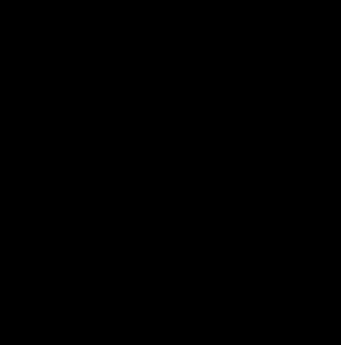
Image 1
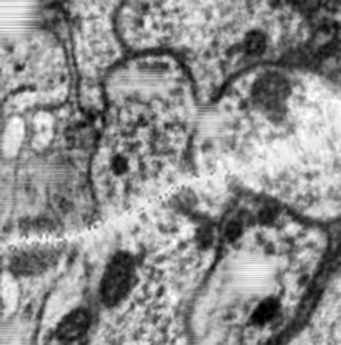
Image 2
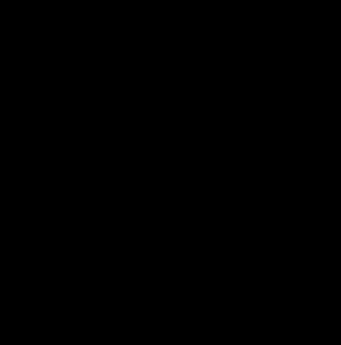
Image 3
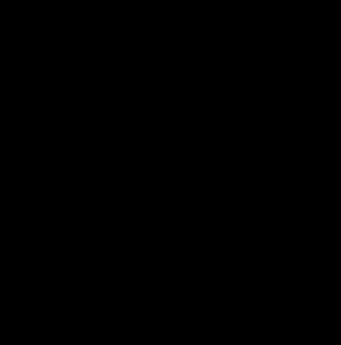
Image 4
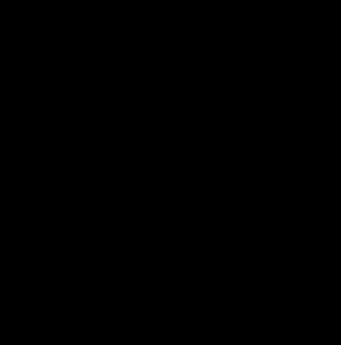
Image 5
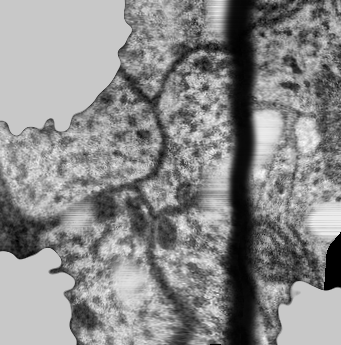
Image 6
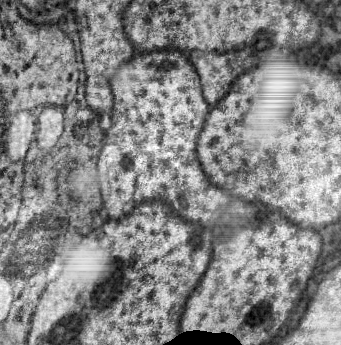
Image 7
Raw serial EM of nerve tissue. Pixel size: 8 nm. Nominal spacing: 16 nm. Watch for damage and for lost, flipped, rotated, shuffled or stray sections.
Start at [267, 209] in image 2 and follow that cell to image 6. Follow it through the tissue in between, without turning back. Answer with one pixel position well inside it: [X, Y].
[94, 256]

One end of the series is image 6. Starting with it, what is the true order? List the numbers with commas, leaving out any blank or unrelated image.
6, 2, 7

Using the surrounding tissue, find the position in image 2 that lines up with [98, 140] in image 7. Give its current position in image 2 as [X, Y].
[90, 143]

